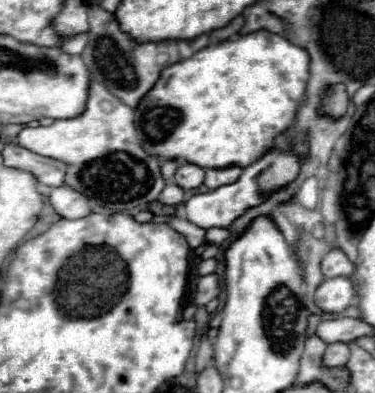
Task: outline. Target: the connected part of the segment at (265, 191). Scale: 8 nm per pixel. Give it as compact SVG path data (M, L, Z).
M271 149L267 151L259 161L251 163L249 167L243 169L241 177L231 183L231 185L223 185L215 191L209 193L201 193L191 197L185 203L185 213L187 219L201 227L201 229L209 229L209 227L227 227L231 221L235 221L247 207L255 207L259 203L263 203L273 191L285 187L287 183L291 183L299 173L299 157L293 149Z

